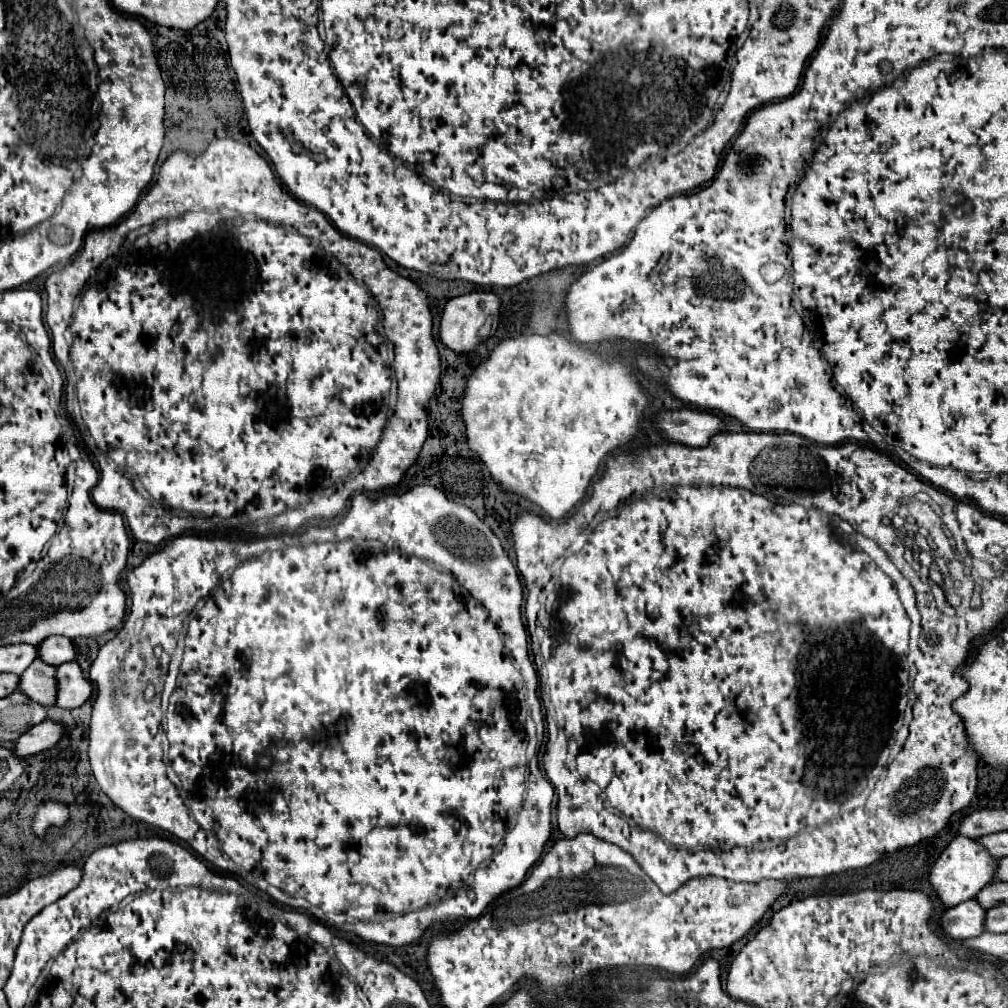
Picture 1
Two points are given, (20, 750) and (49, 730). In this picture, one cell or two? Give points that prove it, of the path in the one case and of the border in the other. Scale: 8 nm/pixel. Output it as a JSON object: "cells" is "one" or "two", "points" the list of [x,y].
{"cells":"one","points":[[35,743]]}

